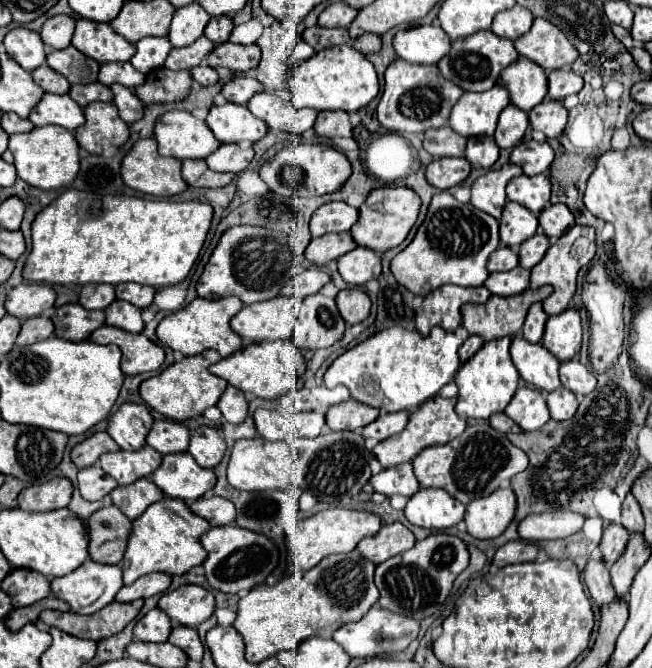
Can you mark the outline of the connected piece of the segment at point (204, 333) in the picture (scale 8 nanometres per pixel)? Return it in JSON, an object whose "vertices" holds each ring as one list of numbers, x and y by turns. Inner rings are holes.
{"vertices":[[197,297,187,307,167,315,157,327,157,337,163,345,171,347,173,351,181,351,185,357,199,355,205,349,215,349,221,357,229,357,231,353,241,349,241,337,235,335,229,327,231,317,237,315,241,307,243,307,241,299,235,297,221,297,213,301]]}

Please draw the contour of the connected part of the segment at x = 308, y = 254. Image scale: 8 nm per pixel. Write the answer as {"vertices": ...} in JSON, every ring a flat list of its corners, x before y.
{"vertices":[[327,233,323,237,311,239,305,251,305,259,313,265,327,265,329,261,353,251,355,247,357,243,351,239,349,233]]}

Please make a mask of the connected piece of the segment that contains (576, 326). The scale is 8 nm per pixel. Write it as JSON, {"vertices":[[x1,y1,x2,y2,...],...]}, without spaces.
{"vertices":[[565,309,563,313,549,317,541,343,559,361,569,361,579,353,581,337,583,329,577,309]]}

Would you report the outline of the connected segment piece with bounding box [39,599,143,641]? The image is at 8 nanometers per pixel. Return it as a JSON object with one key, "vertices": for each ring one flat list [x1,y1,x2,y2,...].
{"vertices":[[143,599,131,601,131,603,109,603,103,611,97,611,95,615,77,615,73,611,61,613,61,611,43,611,41,621,51,629,61,629,63,633,69,633,73,637,83,637,91,641,107,639,119,631,123,631,143,607]]}

